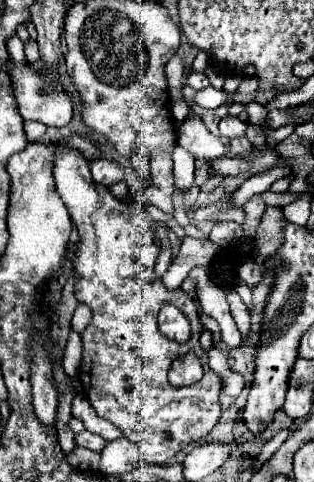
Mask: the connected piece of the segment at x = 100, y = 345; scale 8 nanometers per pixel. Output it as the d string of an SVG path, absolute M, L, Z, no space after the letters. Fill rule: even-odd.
M60 145L56 147L54 161L56 189L80 231L76 297L94 313L82 333L84 351L78 377L94 411L114 423L122 431L122 437L134 441L144 461L166 463L186 445L206 437L220 419L220 383L210 371L208 357L198 343L202 335L198 305L182 289L166 291L162 281L154 277L154 263L160 249L150 231L152 217L146 205L128 205L112 197L108 187L92 183L88 159L78 149ZM162 303L176 305L190 321L192 335L186 343L178 343L160 333L156 315ZM186 353L202 357L204 377L190 387L178 389L168 383L166 373L172 361Z

